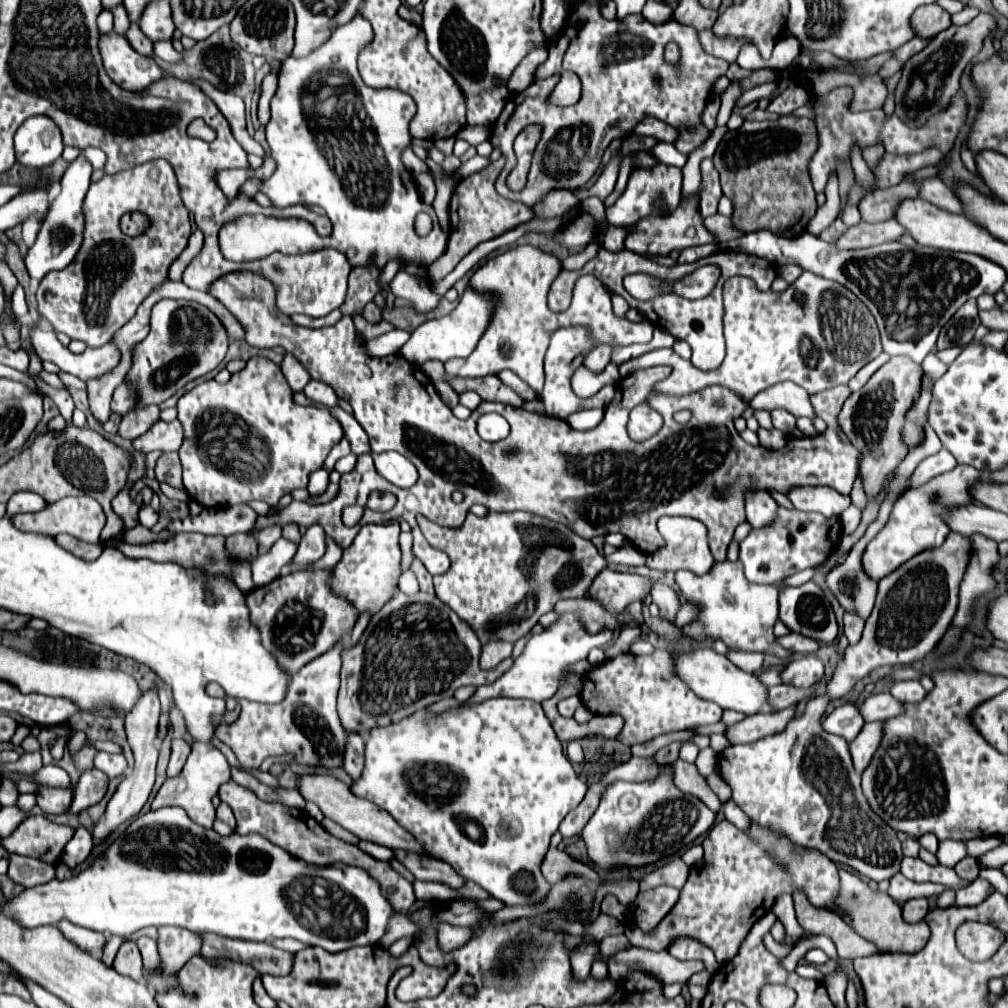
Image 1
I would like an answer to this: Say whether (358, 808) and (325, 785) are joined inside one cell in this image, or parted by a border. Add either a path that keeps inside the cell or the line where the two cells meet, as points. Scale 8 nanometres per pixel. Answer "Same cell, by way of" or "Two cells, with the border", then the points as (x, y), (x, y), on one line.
Same cell, by way of (339, 801)

